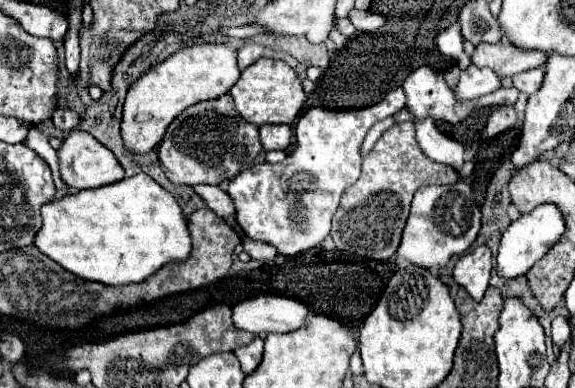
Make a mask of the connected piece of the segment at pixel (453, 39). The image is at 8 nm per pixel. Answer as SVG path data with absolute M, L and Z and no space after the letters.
M459 23L451 25L445 33L441 33L437 37L437 45L439 45L439 51L451 59L457 61L457 65L461 65L461 69L465 69L471 59L463 53L463 39L461 39L461 33L459 33Z

